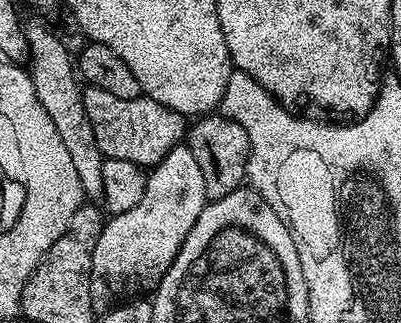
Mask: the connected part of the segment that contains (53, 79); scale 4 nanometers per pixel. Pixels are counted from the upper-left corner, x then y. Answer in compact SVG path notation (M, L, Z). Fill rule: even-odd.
M31 17L23 24L25 50L31 54L31 84L37 93L37 101L41 101L45 113L49 113L49 121L57 125L57 133L61 141L65 141L65 149L69 149L69 158L73 160L73 169L77 169L77 181L81 183L84 196L88 200L99 201L103 198L104 158L101 149L97 149L97 137L93 137L93 125L89 125L89 117L85 113L77 67L66 45L43 23L46 22L42 18Z

